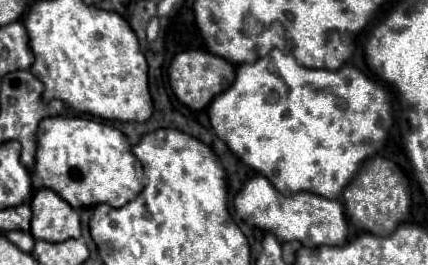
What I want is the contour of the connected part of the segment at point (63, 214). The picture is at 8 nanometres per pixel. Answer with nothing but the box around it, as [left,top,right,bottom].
[31,188,81,242]

